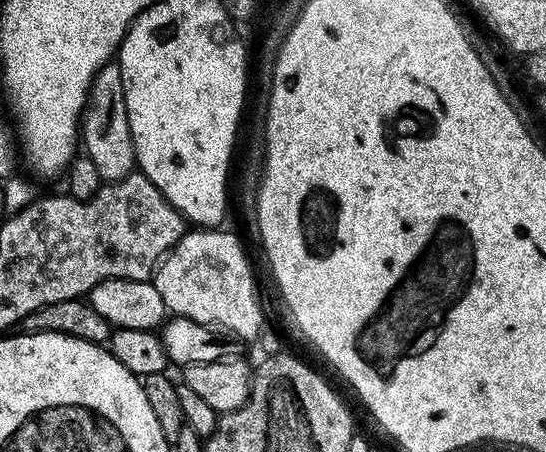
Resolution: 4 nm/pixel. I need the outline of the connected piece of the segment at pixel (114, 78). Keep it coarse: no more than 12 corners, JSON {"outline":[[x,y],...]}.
{"outline":[[118,64],[93,79],[81,149],[104,182],[136,168]]}

